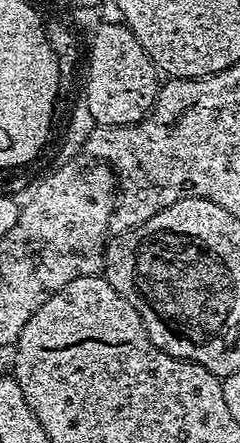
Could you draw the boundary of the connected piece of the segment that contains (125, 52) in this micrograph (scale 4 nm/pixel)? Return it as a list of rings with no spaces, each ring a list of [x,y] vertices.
[[[127,25],[102,26],[92,41],[92,50],[89,53],[87,50],[86,65],[87,61],[88,82],[84,85],[84,97],[96,125],[136,125],[151,113],[162,81],[156,64]]]

